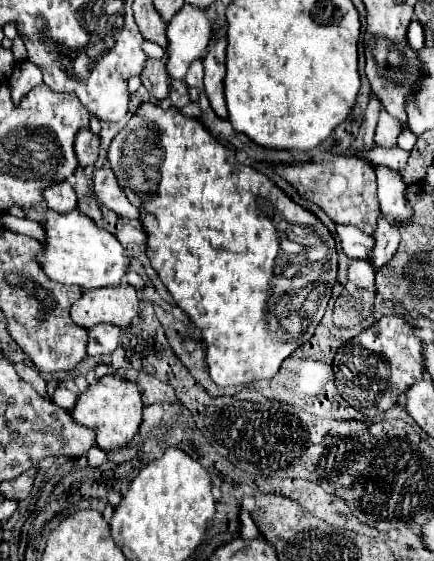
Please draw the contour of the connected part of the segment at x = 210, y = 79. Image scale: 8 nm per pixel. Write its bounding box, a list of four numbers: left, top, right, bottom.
[203,38,227,120]

